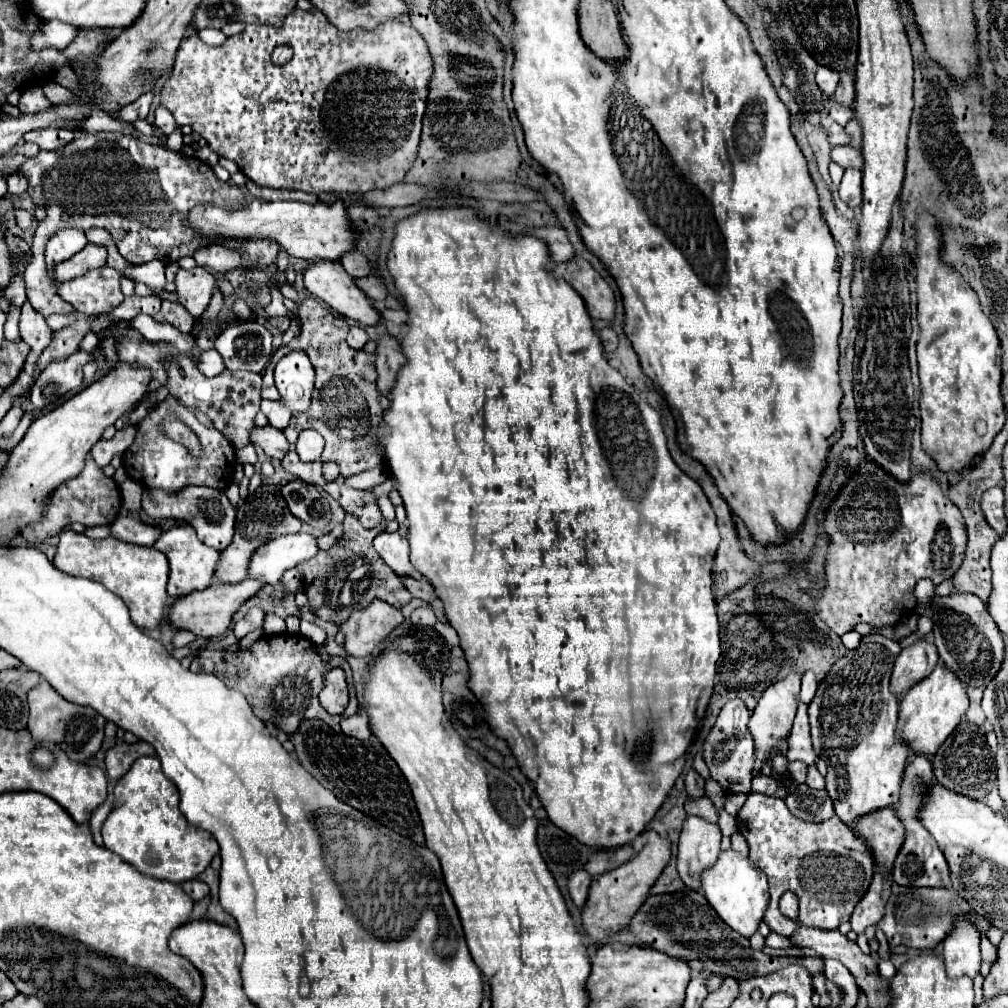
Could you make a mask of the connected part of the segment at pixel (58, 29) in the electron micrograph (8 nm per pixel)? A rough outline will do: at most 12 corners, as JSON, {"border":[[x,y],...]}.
{"border":[[46,21],[30,37],[30,49],[64,49],[78,29]]}

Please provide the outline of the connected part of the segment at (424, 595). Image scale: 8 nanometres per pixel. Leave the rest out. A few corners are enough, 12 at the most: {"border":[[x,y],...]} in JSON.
{"border":[[402,577],[412,597],[432,603],[434,587],[426,579]]}

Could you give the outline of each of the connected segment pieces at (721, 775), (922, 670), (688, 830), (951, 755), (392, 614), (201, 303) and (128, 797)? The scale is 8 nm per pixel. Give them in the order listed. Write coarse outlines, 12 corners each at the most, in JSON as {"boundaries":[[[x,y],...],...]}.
{"boundaries":[[[740,699],[722,707],[704,743],[726,795],[750,793],[754,741]],[[934,643],[896,657],[890,691],[904,697],[938,665]],[[696,815],[684,821],[678,873],[700,891],[700,875],[720,855],[720,829]],[[960,723],[932,761],[940,785],[970,799],[996,787],[986,735]],[[386,601],[354,611],[344,647],[368,657],[404,621]],[[178,269],[176,297],[200,317],[210,303],[216,277],[204,269]],[[156,757],[114,787],[106,849],[184,883],[218,853]]]}

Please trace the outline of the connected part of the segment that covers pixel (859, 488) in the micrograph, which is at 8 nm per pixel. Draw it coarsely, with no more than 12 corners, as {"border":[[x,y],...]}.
{"border":[[866,459],[832,501],[818,617],[896,625],[968,543],[932,475]]}

